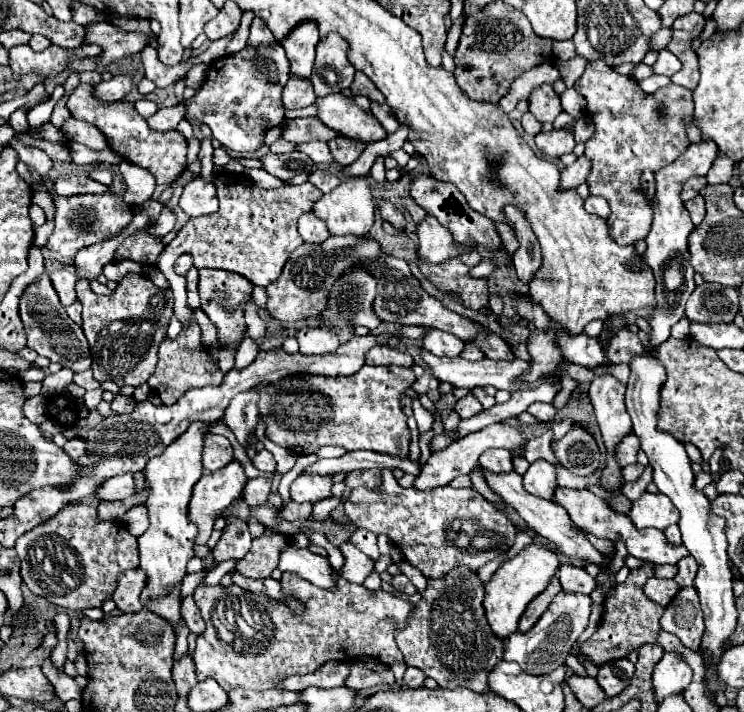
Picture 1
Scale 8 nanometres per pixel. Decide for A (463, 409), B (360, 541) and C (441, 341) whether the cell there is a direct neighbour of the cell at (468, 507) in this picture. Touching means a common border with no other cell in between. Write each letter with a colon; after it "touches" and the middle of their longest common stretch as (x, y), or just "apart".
A: apart
B: touches (367, 530)
C: apart

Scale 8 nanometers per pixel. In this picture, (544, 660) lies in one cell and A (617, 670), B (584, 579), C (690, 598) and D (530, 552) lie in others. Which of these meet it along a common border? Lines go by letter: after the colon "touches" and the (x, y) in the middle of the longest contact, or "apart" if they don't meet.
A: apart
B: touches (574, 592)
C: apart
D: touches (510, 635)

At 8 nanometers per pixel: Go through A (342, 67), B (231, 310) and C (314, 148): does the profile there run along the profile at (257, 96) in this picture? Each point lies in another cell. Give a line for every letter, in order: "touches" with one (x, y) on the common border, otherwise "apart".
A: apart
B: apart
C: apart

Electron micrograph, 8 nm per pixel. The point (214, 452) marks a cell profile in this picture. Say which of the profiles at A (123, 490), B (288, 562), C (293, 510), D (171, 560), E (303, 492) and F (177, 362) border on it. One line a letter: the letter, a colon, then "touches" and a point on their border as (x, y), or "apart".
A: apart
B: apart
C: apart
D: touches (202, 449)
E: apart
F: apart

